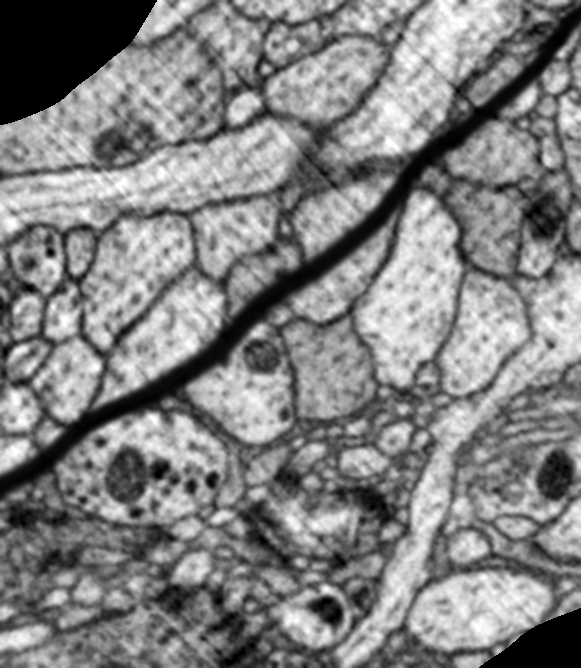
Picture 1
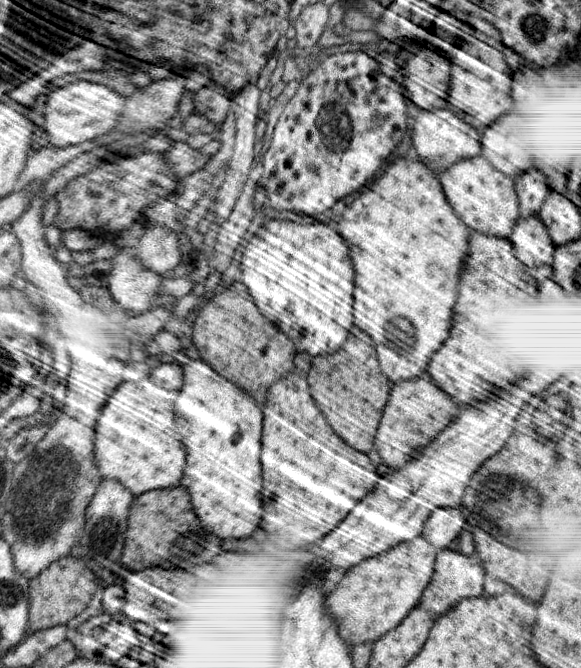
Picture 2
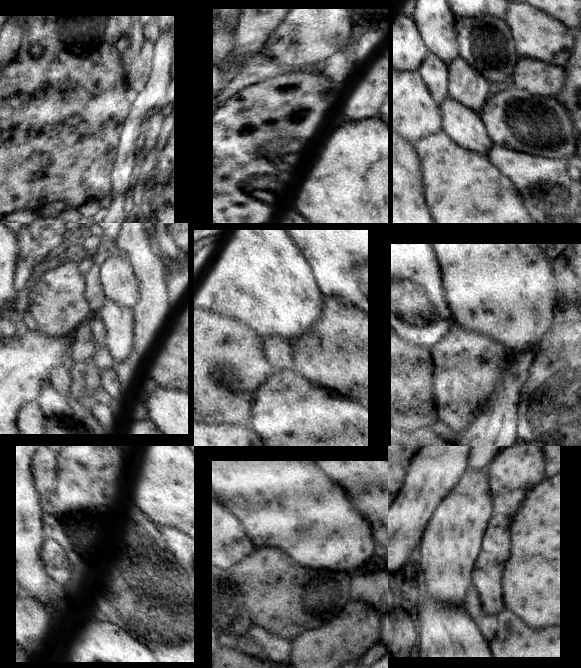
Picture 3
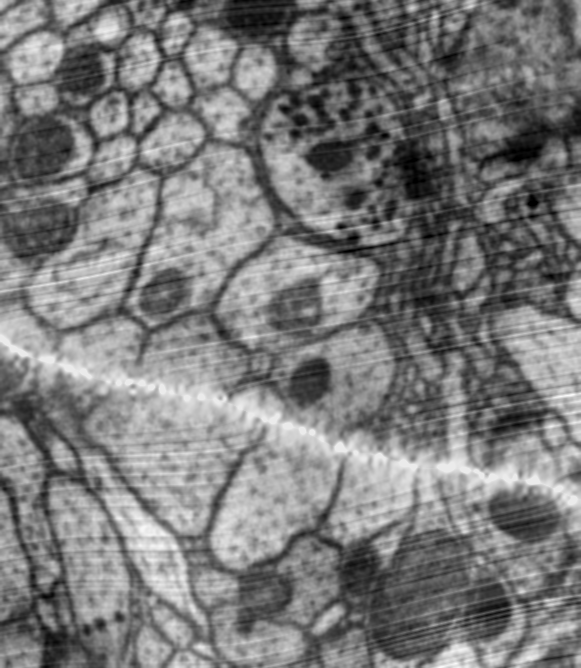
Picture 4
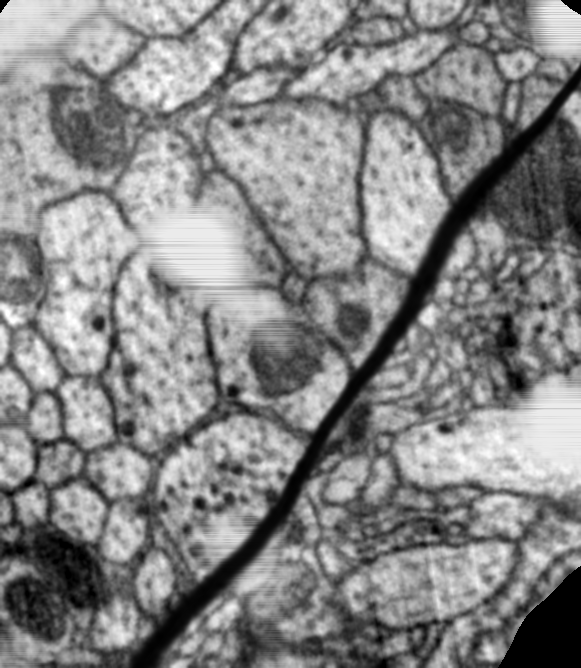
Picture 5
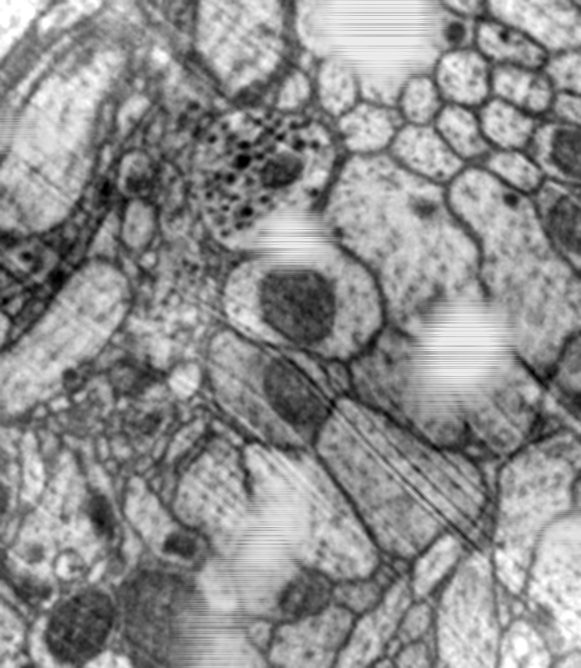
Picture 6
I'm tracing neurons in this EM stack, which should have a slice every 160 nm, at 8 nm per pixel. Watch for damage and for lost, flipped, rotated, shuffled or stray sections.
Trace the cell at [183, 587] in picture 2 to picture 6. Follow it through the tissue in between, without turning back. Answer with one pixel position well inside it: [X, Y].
[308, 647]

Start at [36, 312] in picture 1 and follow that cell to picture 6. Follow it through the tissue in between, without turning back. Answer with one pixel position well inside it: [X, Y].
[504, 124]

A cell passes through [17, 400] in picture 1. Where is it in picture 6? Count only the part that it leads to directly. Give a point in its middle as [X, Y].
[421, 100]

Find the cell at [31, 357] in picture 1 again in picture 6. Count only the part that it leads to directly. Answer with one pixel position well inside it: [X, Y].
[459, 126]

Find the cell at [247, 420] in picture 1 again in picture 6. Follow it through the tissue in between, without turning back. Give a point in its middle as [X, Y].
[310, 296]

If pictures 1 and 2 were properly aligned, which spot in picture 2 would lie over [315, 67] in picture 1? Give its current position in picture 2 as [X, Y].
[414, 570]

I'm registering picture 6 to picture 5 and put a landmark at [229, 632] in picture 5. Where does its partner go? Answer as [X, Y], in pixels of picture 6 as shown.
[130, 62]

